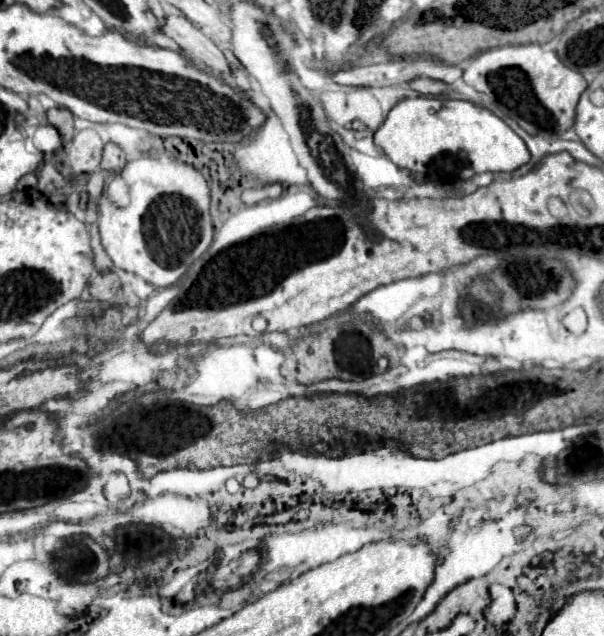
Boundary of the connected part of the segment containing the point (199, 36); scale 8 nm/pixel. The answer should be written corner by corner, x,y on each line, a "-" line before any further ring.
168,16
164,26
160,28
162,34
170,36
190,58
202,60
206,66
210,66
214,72
228,70
228,62
218,46
212,44
210,38
206,38
196,26
192,26
186,18
180,16

